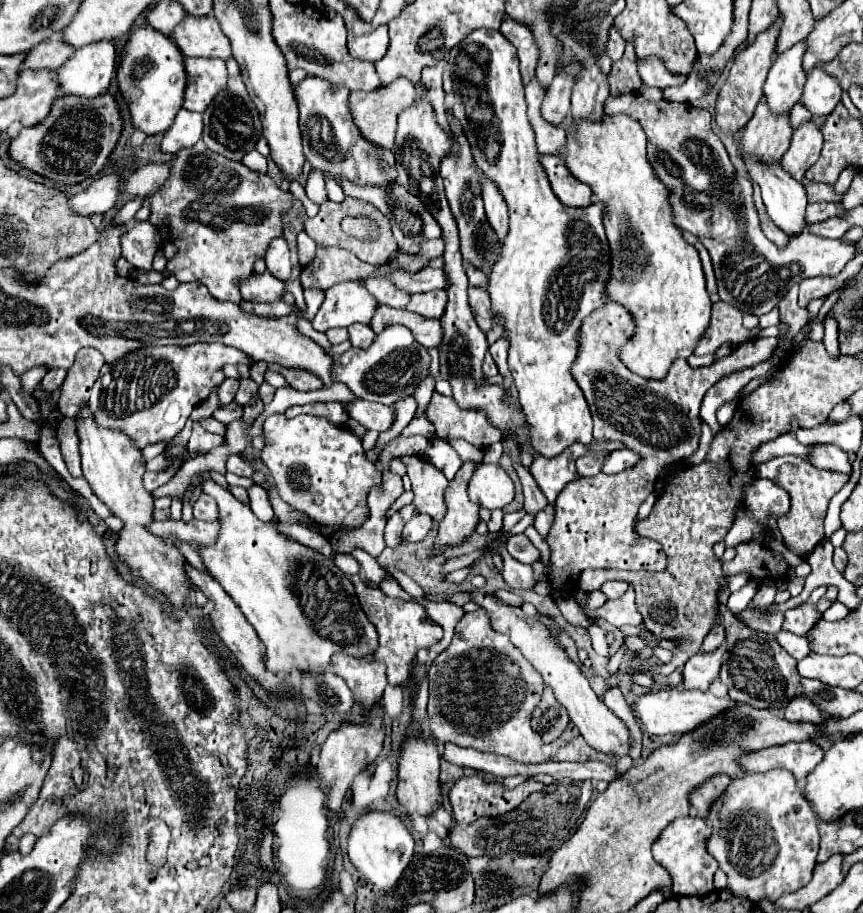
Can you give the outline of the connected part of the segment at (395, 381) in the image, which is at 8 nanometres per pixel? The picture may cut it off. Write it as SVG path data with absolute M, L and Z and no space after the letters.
M388 326L376 336L370 348L350 348L340 354L332 364L332 376L362 400L394 406L400 398L416 392L418 384L428 376L428 366L430 356L426 348L414 340L412 332L404 326Z

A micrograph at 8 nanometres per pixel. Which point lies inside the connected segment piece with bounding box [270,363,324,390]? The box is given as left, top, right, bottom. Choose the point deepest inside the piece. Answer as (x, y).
(296, 377)

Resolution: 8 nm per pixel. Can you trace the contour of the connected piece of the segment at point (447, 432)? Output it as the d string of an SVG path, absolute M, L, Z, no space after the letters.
M434 392L428 404L428 420L434 424L434 436L438 440L464 438L472 446L484 450L494 442L500 442L502 432L488 422L486 412L480 410L458 410L452 397Z

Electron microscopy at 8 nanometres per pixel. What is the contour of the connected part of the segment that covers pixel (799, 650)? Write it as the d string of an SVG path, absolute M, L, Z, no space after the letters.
M778 632L776 634L776 638L778 638L778 642L780 642L780 646L790 654L790 656L794 656L796 660L802 660L802 658L806 658L808 654L810 654L810 648L808 648L808 642L806 642L806 638L804 636L796 636L796 634L790 634L790 632Z

